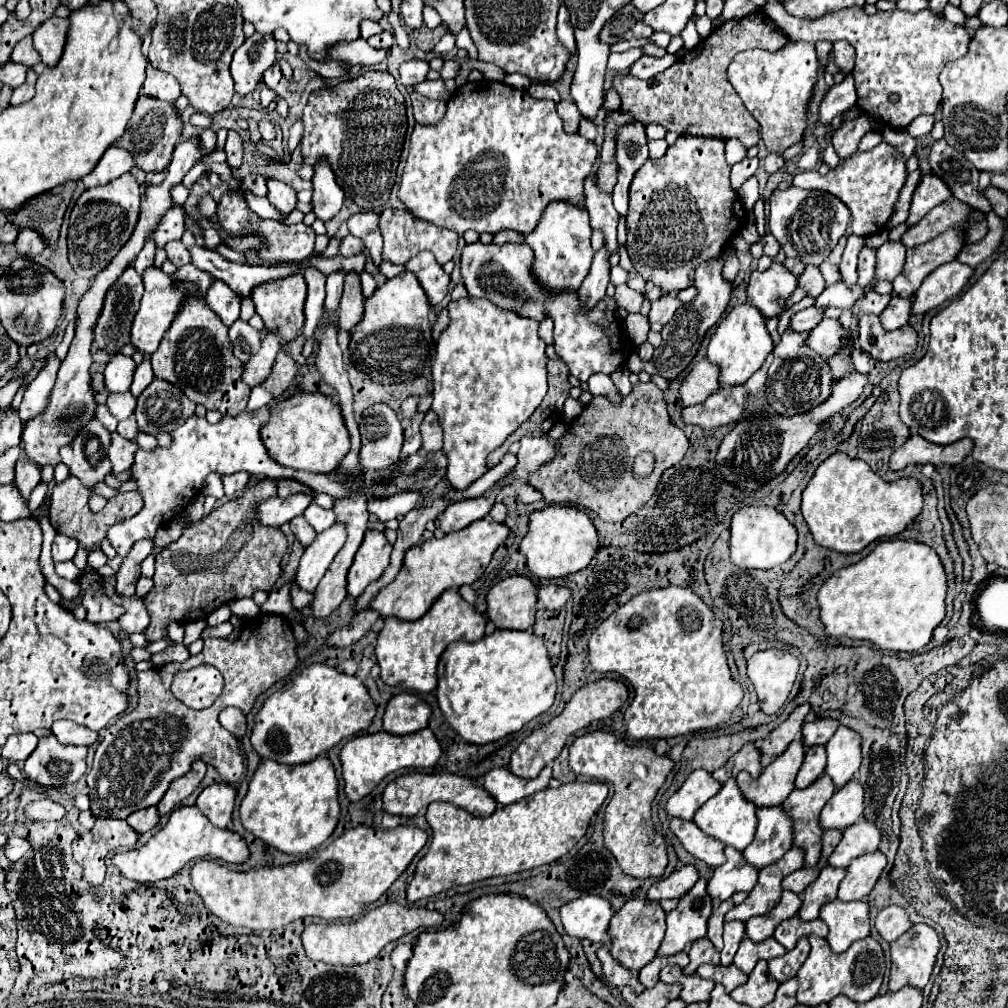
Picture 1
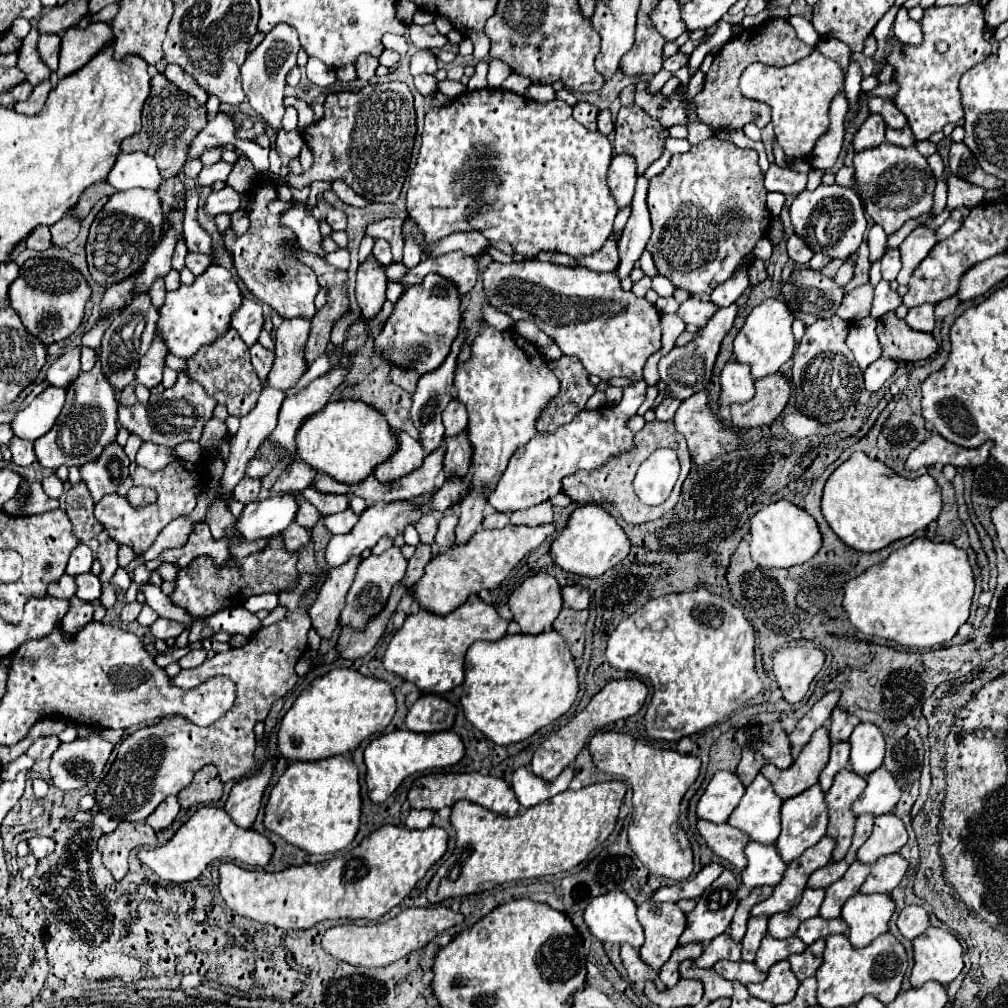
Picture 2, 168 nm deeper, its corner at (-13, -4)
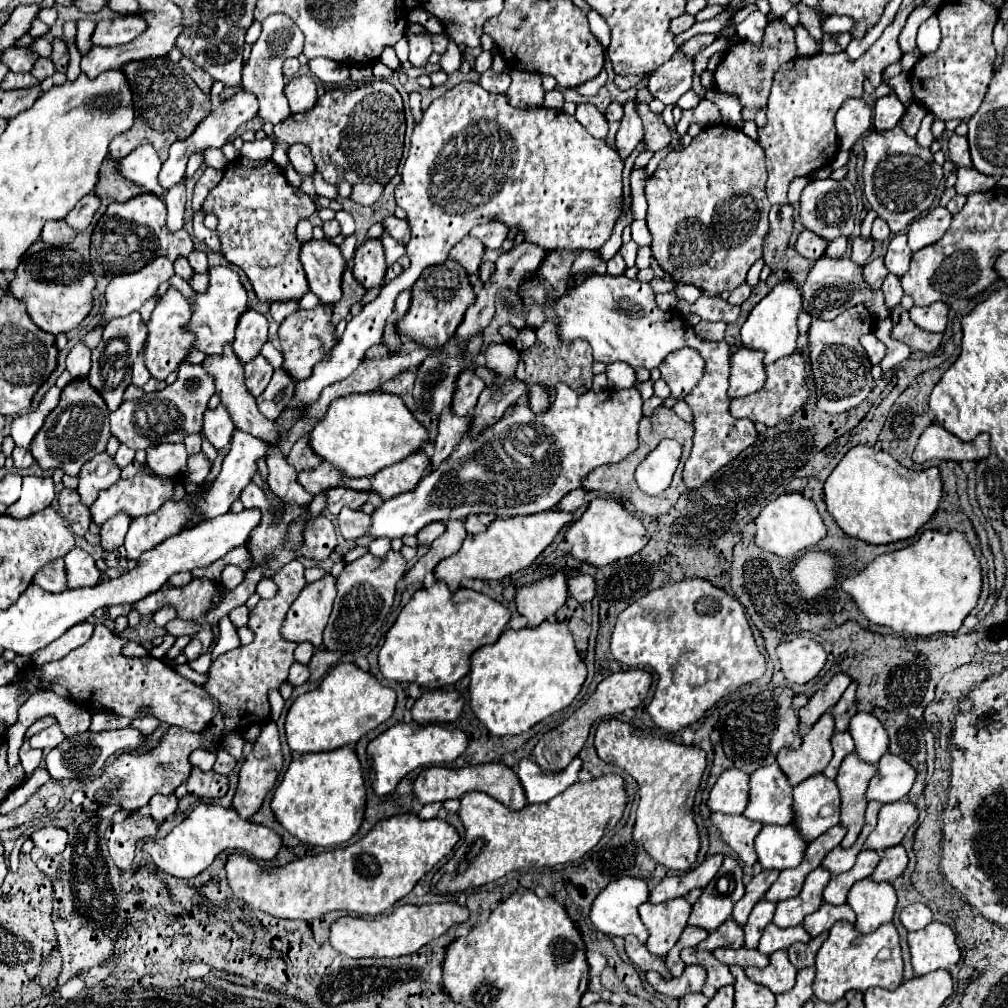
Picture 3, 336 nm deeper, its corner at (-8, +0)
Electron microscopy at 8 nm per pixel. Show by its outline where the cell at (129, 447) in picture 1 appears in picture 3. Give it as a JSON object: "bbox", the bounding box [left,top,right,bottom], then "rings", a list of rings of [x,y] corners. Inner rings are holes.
{"bbox":[146,443,188,477],"rings":[[[176,443],[176,445],[156,445],[152,449],[146,451],[148,459],[146,465],[156,471],[162,477],[170,477],[170,475],[184,475],[188,471],[188,453],[184,443]]]}

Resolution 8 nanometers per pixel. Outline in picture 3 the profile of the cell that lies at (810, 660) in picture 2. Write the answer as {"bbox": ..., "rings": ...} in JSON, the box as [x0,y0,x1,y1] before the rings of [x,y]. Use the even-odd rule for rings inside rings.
{"bbox":[776,637,826,683],"rings":[[[810,637],[782,641],[776,653],[786,679],[792,683],[808,683],[820,673],[826,663],[824,647]]]}

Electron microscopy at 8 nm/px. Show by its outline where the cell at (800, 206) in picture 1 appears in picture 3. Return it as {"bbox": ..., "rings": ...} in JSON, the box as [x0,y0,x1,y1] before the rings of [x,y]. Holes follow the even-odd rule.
{"bbox":[800,179,858,241],"rings":[[[816,179],[812,181],[804,191],[800,199],[800,219],[802,225],[816,235],[832,241],[840,235],[850,237],[854,227],[856,227],[856,207],[858,207],[858,197],[856,197],[856,187],[848,179]]]}

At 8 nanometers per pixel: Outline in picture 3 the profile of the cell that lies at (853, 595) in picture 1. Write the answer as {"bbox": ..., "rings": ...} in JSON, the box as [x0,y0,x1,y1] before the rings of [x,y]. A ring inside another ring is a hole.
{"bbox":[842,531,982,635],"rings":[[[924,531],[916,543],[876,557],[856,577],[848,577],[842,589],[850,593],[870,623],[910,635],[954,633],[978,603],[982,573],[978,557],[960,531],[946,535]]]}

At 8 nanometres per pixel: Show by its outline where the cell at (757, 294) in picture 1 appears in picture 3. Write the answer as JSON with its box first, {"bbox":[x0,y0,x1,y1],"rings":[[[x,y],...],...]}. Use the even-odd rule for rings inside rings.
{"bbox":[802,257,888,321],"rings":[[[822,257],[822,259],[818,259],[814,263],[814,267],[810,269],[806,283],[802,285],[802,293],[804,293],[804,311],[808,311],[816,319],[834,319],[854,305],[866,305],[868,309],[876,307],[878,321],[888,317],[882,289],[878,289],[878,291],[868,289],[868,285],[864,285],[862,267],[848,257],[840,257],[840,259]]]}

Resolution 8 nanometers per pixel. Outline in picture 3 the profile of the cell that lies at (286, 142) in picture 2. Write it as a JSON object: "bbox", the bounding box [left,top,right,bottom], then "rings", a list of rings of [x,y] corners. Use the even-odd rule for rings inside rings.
{"bbox":[290,145,316,177],"rings":[[[290,145],[290,161],[294,165],[294,169],[300,173],[300,175],[306,175],[306,177],[312,177],[316,171],[314,167],[314,161],[312,161],[312,155],[310,151],[304,147],[304,145]]]}

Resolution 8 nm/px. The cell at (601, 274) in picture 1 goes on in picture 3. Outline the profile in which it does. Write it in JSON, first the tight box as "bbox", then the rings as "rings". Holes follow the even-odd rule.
{"bbox":[620,241,638,267],"rings":[[[630,241],[630,243],[626,243],[626,245],[620,247],[620,253],[622,253],[622,257],[624,257],[624,261],[626,261],[628,267],[636,265],[636,251],[638,251],[638,245],[634,241]]]}

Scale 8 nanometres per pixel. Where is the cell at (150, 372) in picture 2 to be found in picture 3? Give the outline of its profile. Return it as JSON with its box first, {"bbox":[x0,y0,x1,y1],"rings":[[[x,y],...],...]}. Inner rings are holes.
{"bbox":[144,287,196,379],"rings":[[[170,287],[164,293],[162,301],[158,301],[158,305],[152,313],[152,319],[148,323],[148,343],[146,343],[146,355],[144,355],[146,367],[154,379],[166,379],[172,371],[176,371],[180,367],[180,363],[192,351],[192,341],[196,337],[192,337],[192,333],[188,333],[184,329],[184,325],[188,325],[188,321],[190,321],[190,315],[192,315],[192,311],[190,311],[186,299],[174,287]]]}

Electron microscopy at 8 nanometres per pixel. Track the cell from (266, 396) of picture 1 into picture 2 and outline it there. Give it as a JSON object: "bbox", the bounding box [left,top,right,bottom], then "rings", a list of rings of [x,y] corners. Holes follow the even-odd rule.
{"bbox":[284,342,334,397],"rings":[[[332,342],[328,343],[327,351],[325,351],[325,353],[321,355],[321,357],[317,358],[314,361],[314,363],[299,379],[296,386],[284,392],[286,397],[299,393],[316,377],[324,375],[330,369],[328,357],[329,353],[331,353],[331,351],[333,351],[334,349],[334,345],[332,344],[333,344]]]}

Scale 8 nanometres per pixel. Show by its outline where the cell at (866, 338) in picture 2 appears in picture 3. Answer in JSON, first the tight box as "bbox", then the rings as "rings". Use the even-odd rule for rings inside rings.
{"bbox":[860,333,886,365],"rings":[[[868,333],[868,335],[862,335],[860,337],[860,343],[862,347],[866,349],[872,365],[878,365],[882,359],[884,359],[884,353],[886,353],[886,345],[874,335],[874,333]]]}

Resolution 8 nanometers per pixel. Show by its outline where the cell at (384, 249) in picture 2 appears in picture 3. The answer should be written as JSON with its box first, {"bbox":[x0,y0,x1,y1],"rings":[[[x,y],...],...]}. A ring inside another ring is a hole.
{"bbox":[382,235,406,265],"rings":[[[382,235],[382,239],[384,239],[382,243],[384,243],[384,249],[386,249],[386,261],[388,261],[388,265],[394,263],[394,261],[398,261],[406,253],[406,247],[402,243],[398,243],[396,239],[392,239],[390,235]]]}

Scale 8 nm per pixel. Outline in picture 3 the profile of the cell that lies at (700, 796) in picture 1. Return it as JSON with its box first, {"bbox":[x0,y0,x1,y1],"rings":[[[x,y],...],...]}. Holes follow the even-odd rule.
{"bbox":[710,769,750,815],"rings":[[[740,769],[724,771],[710,791],[710,811],[722,811],[730,815],[742,815],[748,805],[750,777]]]}

